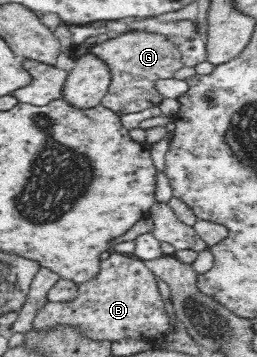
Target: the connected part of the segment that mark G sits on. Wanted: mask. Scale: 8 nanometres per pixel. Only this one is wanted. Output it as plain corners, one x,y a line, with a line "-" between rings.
143,30
123,32
117,38
95,44
91,52
111,67
111,84
100,104
120,117
158,106
163,96
157,92
154,82
172,77
173,73
184,65
182,55
171,38
163,33
147,33

